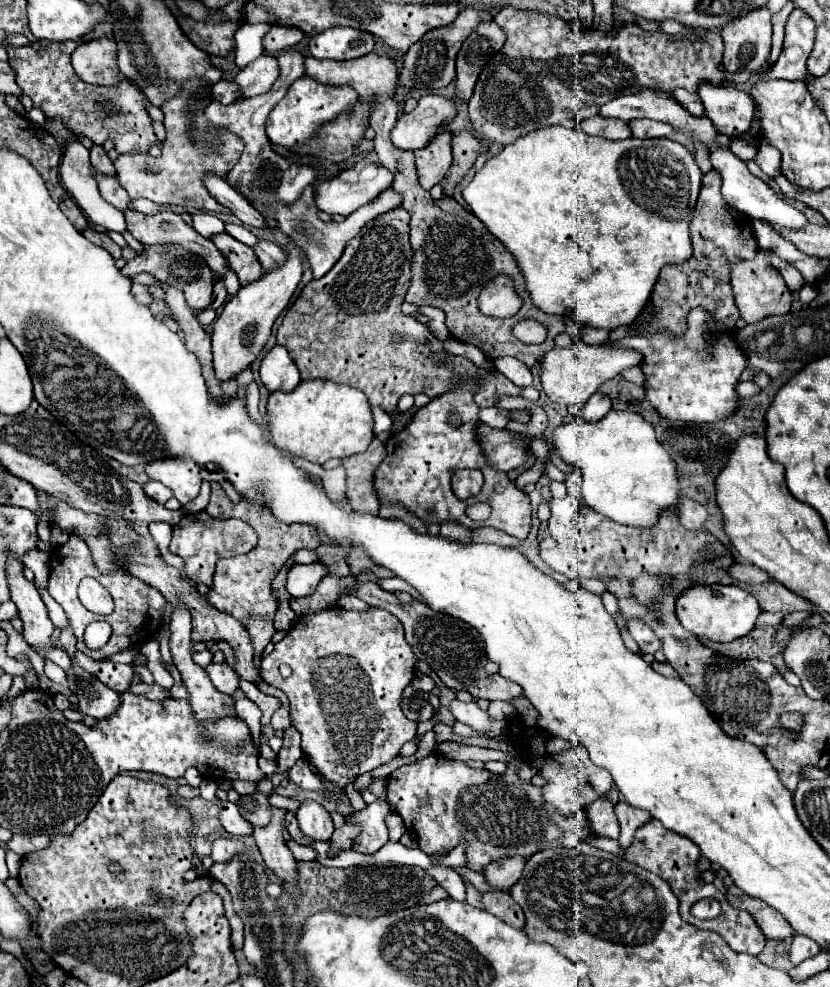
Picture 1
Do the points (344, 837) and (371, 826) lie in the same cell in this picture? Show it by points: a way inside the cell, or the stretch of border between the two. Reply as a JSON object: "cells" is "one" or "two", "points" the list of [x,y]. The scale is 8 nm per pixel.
{"cells":"two","points":[[348,819],[350,820],[350,823],[358,824],[361,827],[361,833],[358,835],[358,838],[354,841],[353,848]]}

